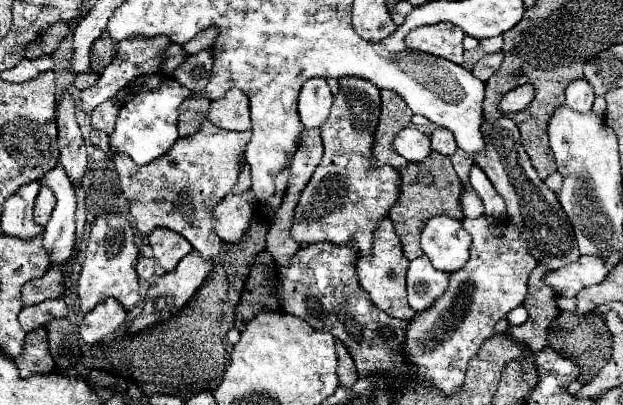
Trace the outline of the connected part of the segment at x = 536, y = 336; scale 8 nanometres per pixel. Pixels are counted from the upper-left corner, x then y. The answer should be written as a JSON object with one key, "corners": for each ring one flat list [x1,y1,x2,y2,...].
{"corners":[[537,265,529,277,529,291,523,301,523,307,529,311,529,319,519,327,509,327,507,335,515,341,527,343,531,351,539,351,547,347,547,327,557,317,559,309,555,305,555,291,543,285,543,273,549,269,545,265]]}

